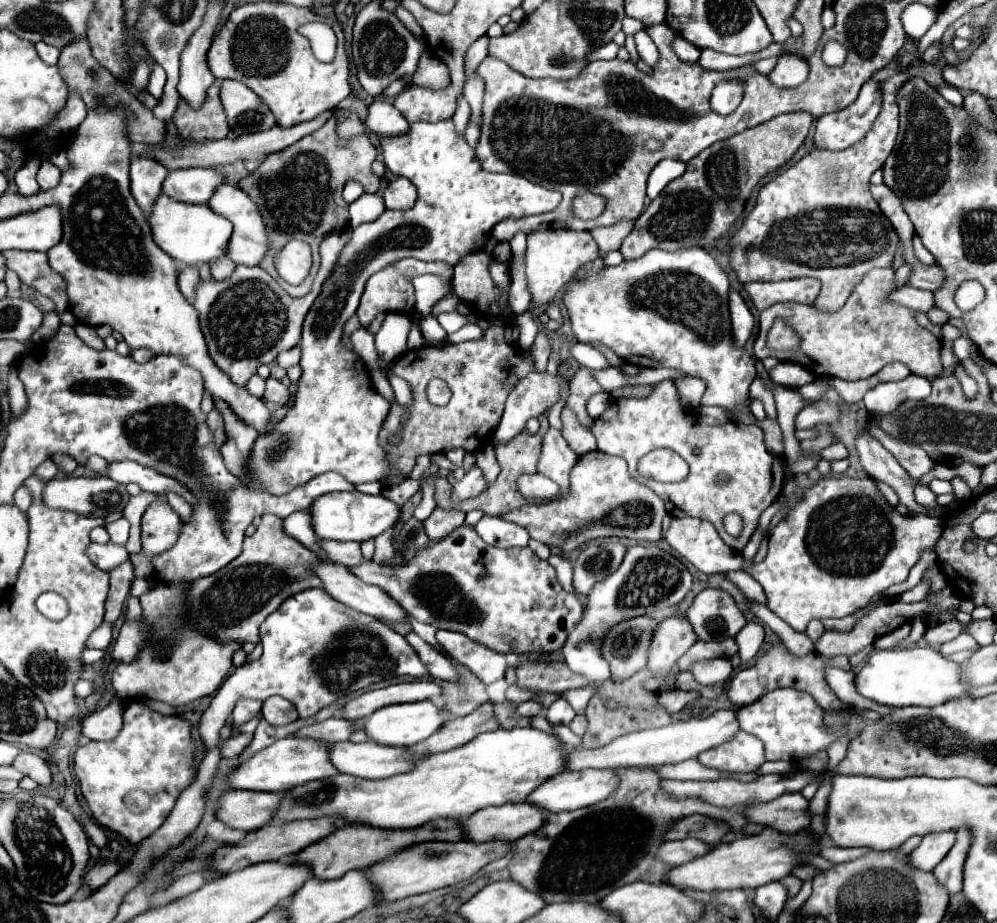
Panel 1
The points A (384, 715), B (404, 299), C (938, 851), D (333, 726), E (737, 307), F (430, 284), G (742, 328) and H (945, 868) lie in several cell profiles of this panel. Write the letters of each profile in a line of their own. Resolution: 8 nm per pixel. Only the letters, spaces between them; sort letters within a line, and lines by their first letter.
A
B
C
D
E G
F
H

